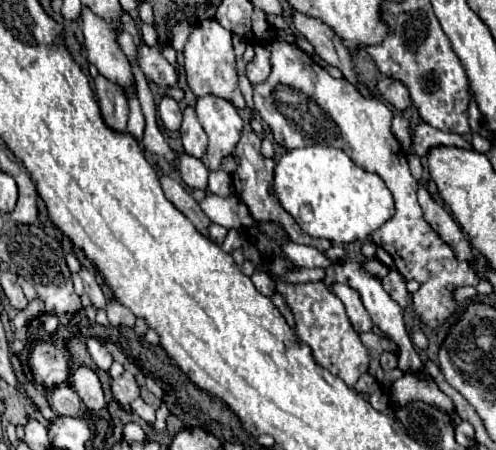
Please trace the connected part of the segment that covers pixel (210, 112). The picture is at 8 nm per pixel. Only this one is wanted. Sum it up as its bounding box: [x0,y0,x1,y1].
[196,97,242,171]

